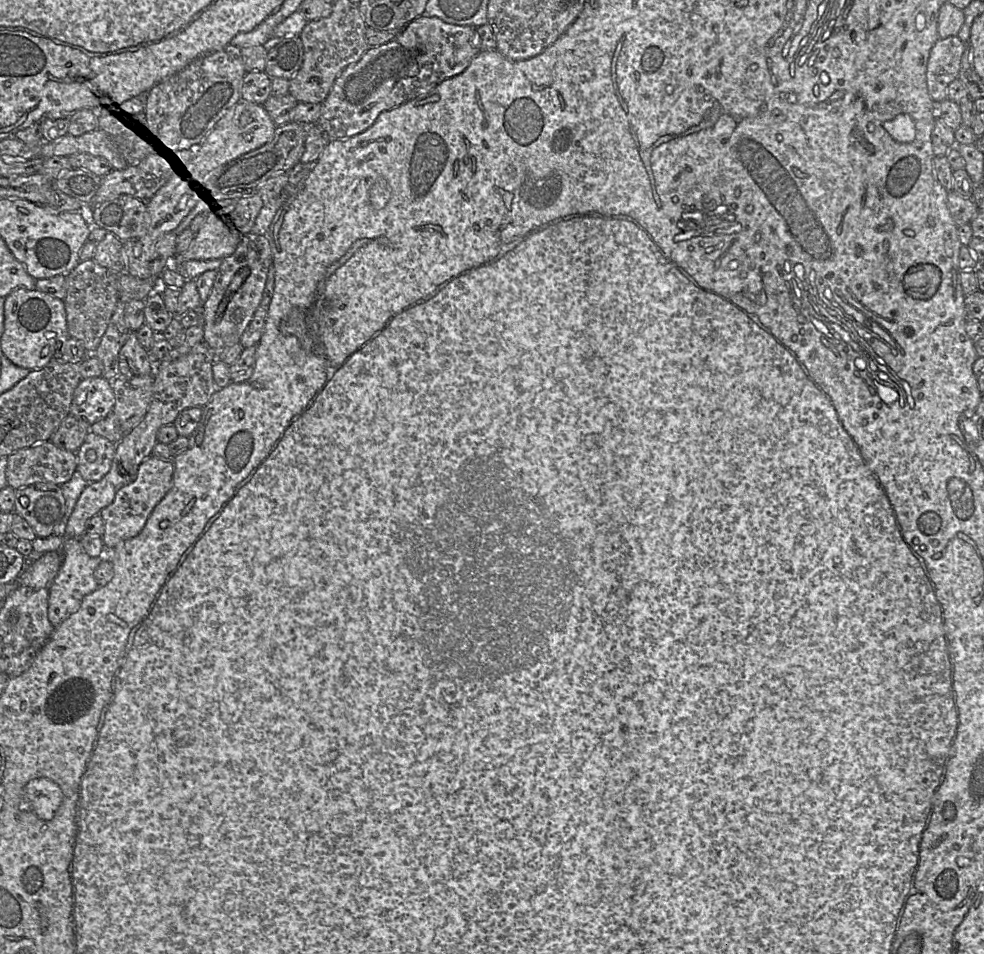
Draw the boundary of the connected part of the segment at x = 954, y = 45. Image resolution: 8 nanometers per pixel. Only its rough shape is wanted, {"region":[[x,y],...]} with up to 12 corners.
{"region":[[939,39],[927,65],[927,86],[937,104],[958,78],[964,43]]}

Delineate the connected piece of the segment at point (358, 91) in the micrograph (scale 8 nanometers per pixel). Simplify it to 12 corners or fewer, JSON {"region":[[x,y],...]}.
{"region":[[418,16],[334,81],[317,123],[353,137],[462,73],[475,27]]}

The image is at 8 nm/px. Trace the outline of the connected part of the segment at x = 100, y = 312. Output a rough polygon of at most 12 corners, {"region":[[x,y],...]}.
{"region":[[89,259],[65,275],[68,333],[97,349],[119,274]]}

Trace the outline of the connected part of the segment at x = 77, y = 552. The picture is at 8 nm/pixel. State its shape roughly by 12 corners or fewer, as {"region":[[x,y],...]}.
{"region":[[51,535],[31,541],[35,553],[62,553],[50,587],[54,628],[99,587],[102,557],[87,555],[80,538]]}

